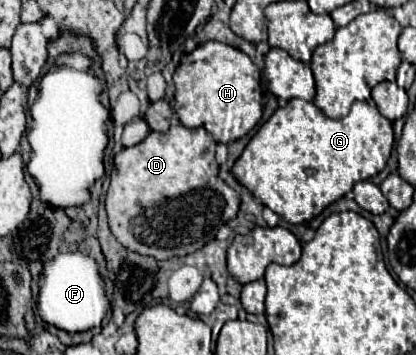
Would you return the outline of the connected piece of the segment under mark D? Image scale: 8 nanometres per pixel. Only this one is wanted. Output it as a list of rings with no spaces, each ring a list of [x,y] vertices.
[[[173,124],[167,132],[149,132],[143,142],[123,148],[115,156],[115,170],[111,172],[111,186],[105,198],[113,236],[127,250],[153,256],[157,260],[187,256],[203,248],[215,238],[223,224],[237,216],[239,204],[239,194],[219,178],[213,136],[205,128],[185,128],[183,124]]]

